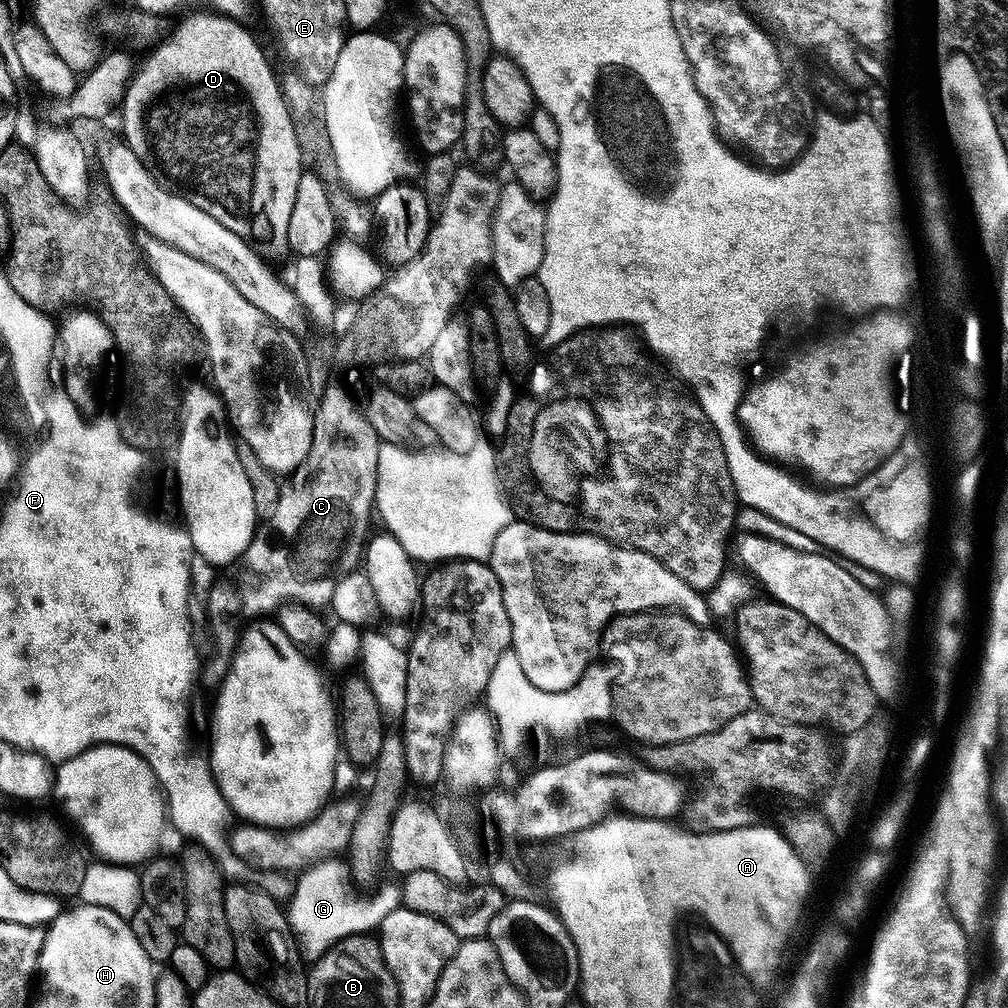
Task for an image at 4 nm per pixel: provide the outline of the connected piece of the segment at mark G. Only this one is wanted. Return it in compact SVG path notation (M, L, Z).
M329 858L309 864L295 877L296 889L292 892L292 901L288 908L286 904L291 939L299 955L308 962L319 960L339 940L379 929L382 918L386 918L386 914L390 914L398 906L398 892L395 887L384 888L381 892L374 893L369 900L355 896L352 893L353 881L350 879L349 869L342 868L337 862L337 859Z

